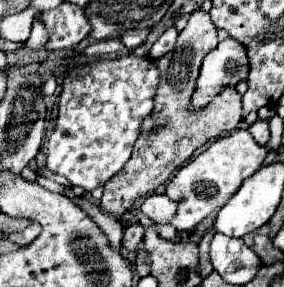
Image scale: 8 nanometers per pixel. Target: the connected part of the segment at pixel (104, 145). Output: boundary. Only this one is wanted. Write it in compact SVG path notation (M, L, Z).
M122 56L114 60L94 60L86 66L74 68L64 76L60 102L58 102L58 122L49 137L47 168L64 176L72 186L82 186L86 192L100 184L106 184L130 158L132 146L142 130L142 120L154 110L154 94L160 82L160 72L150 56Z

